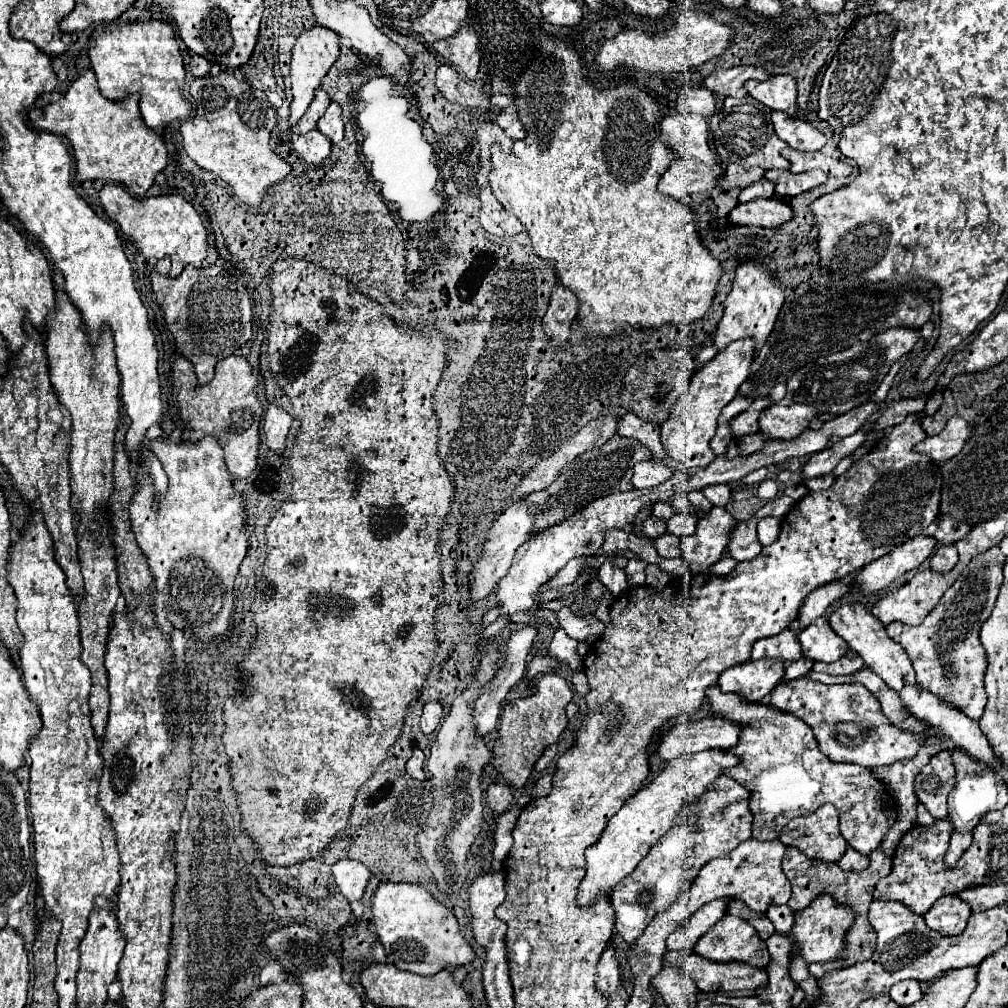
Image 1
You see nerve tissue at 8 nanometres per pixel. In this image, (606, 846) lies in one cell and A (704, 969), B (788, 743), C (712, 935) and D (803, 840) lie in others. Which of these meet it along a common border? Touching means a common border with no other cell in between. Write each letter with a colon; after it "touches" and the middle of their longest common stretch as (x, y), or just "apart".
A: apart
B: touches (735, 765)
C: apart
D: apart

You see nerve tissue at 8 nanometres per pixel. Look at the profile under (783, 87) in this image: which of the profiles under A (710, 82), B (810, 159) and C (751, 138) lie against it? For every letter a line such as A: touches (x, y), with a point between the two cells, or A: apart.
A: touches (753, 79)
B: apart
C: touches (759, 101)

